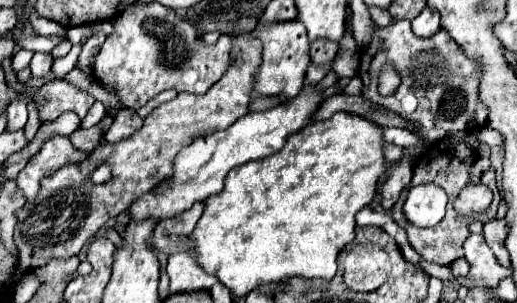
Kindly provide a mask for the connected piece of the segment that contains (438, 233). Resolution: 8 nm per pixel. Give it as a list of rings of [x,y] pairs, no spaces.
[[[460,217],[460,221],[444,221],[430,229],[422,229],[412,225],[410,221],[396,221],[406,229],[410,245],[422,255],[422,259],[438,265],[450,265],[458,257],[464,255],[462,243],[468,237],[468,217]]]

